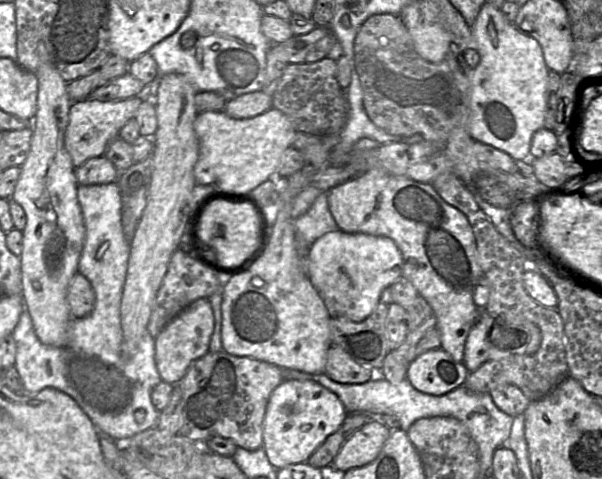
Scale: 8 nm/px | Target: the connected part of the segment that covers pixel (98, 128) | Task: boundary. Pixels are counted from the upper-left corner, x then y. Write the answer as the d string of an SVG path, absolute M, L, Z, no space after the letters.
M132 97L119 102L100 102L82 100L73 102L69 110L68 125L64 136L64 145L71 156L75 169L91 158L104 156L108 143L116 138L121 128L132 118L143 99Z

